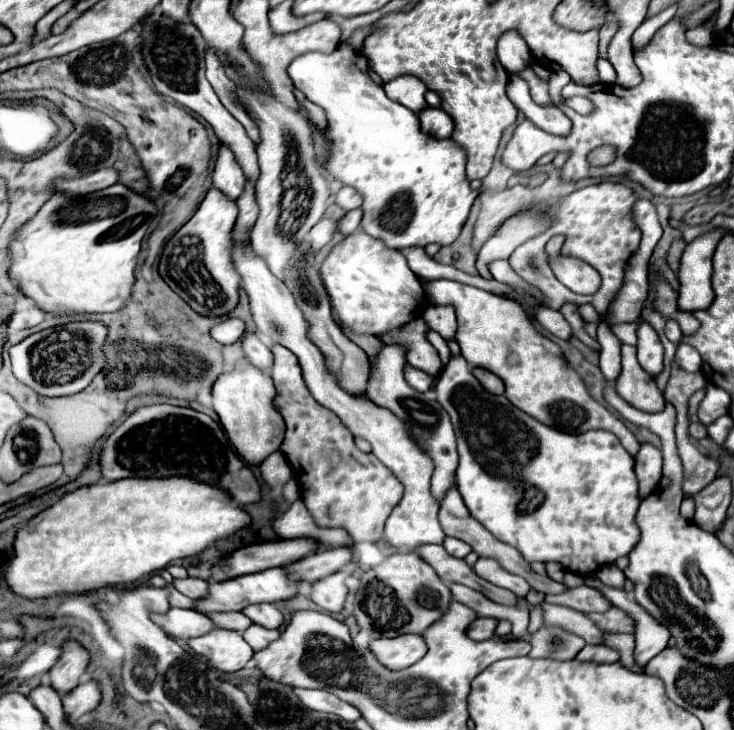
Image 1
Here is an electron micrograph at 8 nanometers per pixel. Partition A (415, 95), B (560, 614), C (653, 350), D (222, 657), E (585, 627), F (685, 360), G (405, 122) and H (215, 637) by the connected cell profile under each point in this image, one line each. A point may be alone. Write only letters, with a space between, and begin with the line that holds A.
A
B E
C
D H
F
G

